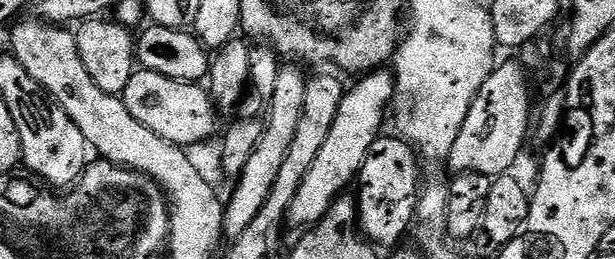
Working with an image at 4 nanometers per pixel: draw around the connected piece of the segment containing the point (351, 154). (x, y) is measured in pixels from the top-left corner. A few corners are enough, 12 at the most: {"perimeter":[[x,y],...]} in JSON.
{"perimeter":[[388,68],[362,76],[287,221],[312,227],[354,184],[393,104]]}

